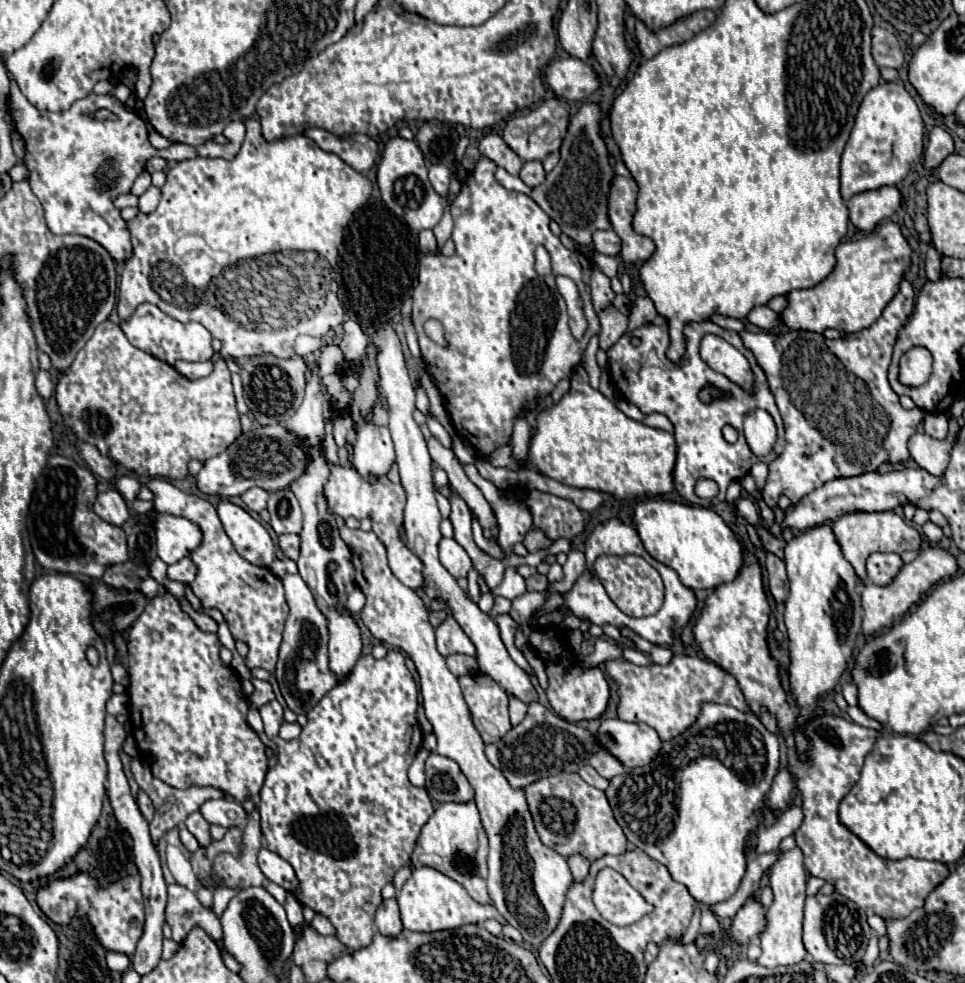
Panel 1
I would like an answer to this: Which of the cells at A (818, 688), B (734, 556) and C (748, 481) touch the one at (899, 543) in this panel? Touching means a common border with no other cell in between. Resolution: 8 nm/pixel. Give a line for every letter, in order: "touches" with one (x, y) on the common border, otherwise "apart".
A: touches (843, 553)
B: apart
C: apart

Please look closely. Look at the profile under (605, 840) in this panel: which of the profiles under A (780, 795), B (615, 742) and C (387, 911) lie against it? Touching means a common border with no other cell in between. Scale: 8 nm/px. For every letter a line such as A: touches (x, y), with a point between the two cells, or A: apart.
A: apart
B: apart
C: apart

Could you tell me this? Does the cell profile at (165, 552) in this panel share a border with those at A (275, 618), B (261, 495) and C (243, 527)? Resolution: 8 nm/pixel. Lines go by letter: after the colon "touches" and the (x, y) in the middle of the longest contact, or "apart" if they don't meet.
A: touches (190, 521)
B: apart
C: apart

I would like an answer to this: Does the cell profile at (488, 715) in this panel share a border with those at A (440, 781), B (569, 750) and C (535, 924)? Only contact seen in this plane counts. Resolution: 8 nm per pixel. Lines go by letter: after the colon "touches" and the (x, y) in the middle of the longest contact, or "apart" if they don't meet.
A: apart
B: touches (499, 739)
C: touches (469, 712)

